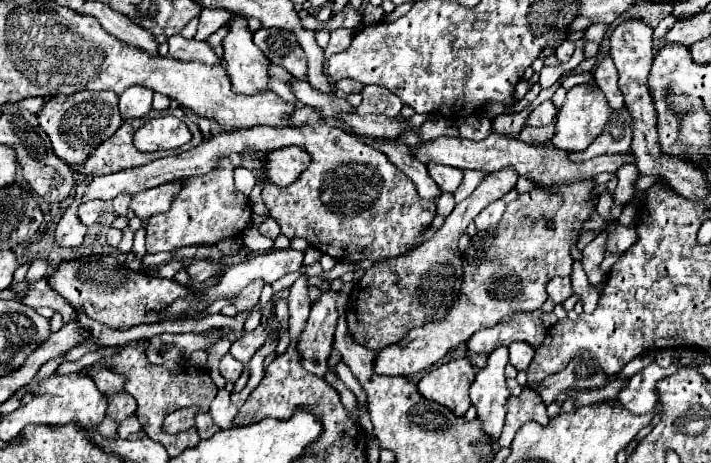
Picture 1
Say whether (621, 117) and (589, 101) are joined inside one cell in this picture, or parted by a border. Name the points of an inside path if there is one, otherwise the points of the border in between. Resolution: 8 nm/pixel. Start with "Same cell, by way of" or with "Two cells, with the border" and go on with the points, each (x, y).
Two cells, with the border (569, 152), (584, 151), (598, 136), (601, 136), (613, 110)

